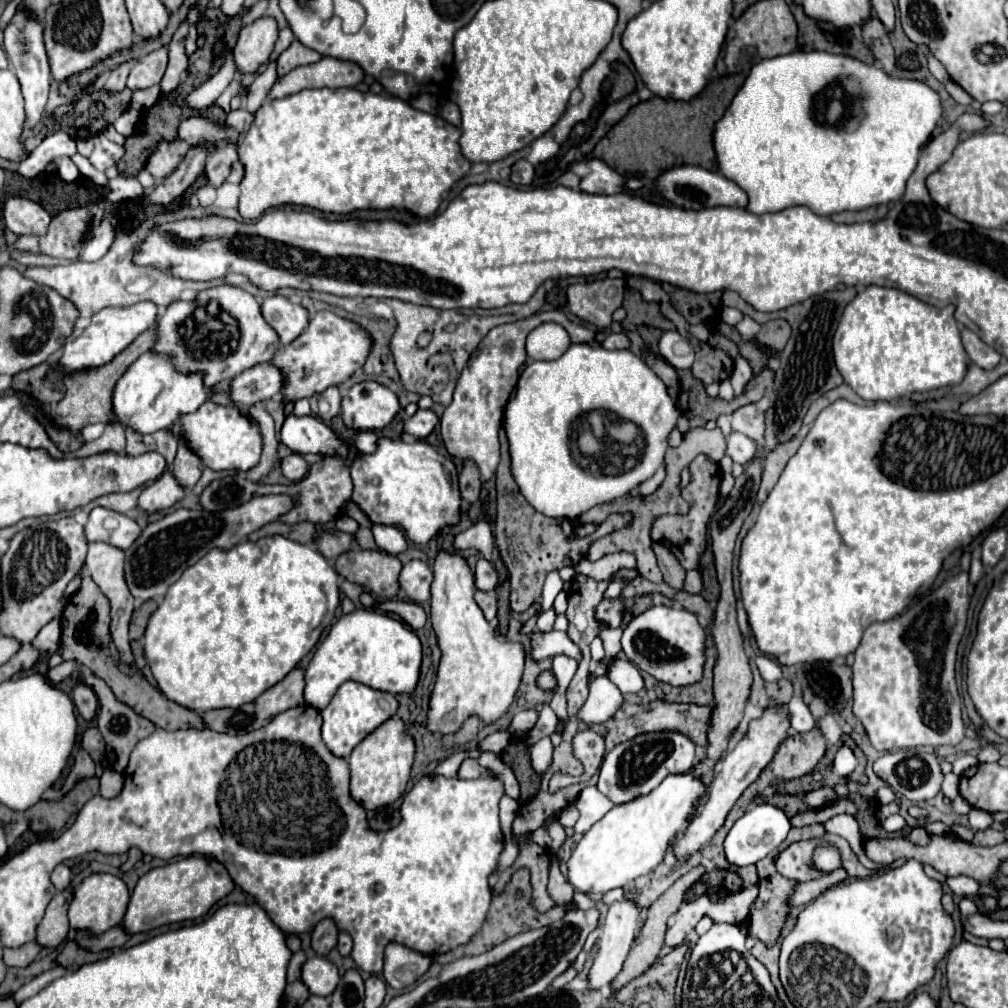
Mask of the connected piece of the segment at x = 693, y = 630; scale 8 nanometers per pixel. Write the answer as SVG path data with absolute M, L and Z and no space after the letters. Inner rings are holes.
M656 606L640 616L634 616L632 622L624 628L622 650L630 662L652 674L658 682L690 686L702 680L706 664L706 628L696 618L696 614L684 608Z

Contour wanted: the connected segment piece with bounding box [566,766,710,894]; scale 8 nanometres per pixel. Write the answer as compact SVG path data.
M694 766L686 772L666 776L658 788L638 800L614 806L598 820L576 844L568 864L568 882L580 892L606 894L612 888L628 886L638 876L652 872L670 852L672 840L678 838L698 814L708 796L710 786L694 774Z

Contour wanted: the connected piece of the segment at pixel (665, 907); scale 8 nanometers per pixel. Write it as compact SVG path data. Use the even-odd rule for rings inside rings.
M704 866L692 868L692 870L686 872L680 880L676 880L676 884L674 884L672 888L668 888L668 890L650 906L648 916L646 916L646 922L644 922L640 934L638 934L636 940L634 940L634 946L632 946L632 950L630 950L626 962L624 962L624 968L622 968L622 972L616 976L616 980L612 982L614 988L622 988L626 982L630 982L632 978L640 976L644 970L648 970L648 968L652 966L652 962L658 958L658 954L660 954L660 950L662 950L662 946L664 946L664 936L666 936L666 928L668 928L668 918L678 912L680 904L684 902L686 892L690 890L690 886L692 886L696 880L700 880L700 876L704 876L704 872L706 872Z

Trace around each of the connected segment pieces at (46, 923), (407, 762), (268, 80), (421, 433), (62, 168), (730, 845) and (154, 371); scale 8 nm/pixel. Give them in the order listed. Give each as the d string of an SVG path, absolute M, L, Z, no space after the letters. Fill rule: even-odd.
M62 890L48 904L46 914L38 924L38 932L36 932L36 942L42 948L58 948L66 940L66 934L68 934L66 910L70 900L72 900L72 892Z
M390 718L362 740L348 756L350 764L350 796L364 810L376 810L394 804L406 790L410 768L414 762L414 740L406 734L400 718Z
M274 62L268 66L268 70L264 74L258 74L254 78L254 82L250 84L250 92L246 96L246 110L248 112L254 114L260 108L260 104L266 100L268 90L276 82L276 78L278 78L278 74L276 74L276 64Z
M418 410L414 416L404 420L404 432L414 438L426 438L438 422L438 416L432 410Z
M62 158L62 160L58 162L58 174L60 174L60 178L62 178L64 182L74 182L74 180L80 176L78 168L74 166L74 162L72 162L70 158Z
M756 804L752 808L748 808L748 812L742 818L738 818L736 824L732 826L732 830L728 832L728 836L724 840L726 858L728 858L728 862L732 862L736 866L756 864L758 860L772 854L786 840L790 830L792 830L792 824L790 824L790 818L786 816L786 812L782 812L780 808L776 808L772 804Z
M154 352L142 354L118 380L112 398L114 418L130 426L138 434L152 434L156 430L170 428L180 414L196 412L202 402L206 402L210 390L202 384L200 374L176 374L168 358L162 358ZM130 418L130 420L122 420Z

